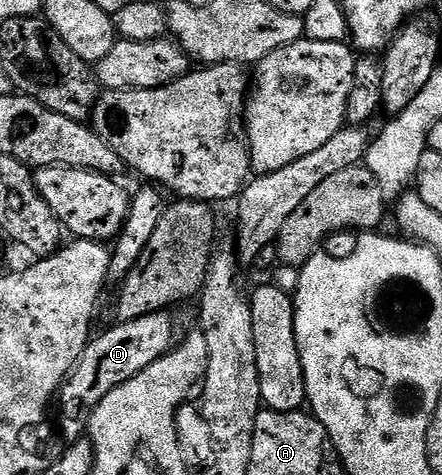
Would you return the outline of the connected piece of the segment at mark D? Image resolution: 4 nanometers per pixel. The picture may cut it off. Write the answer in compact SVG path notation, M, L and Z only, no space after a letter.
M165 311L123 320L87 342L56 395L56 407L58 403L62 410L62 423L68 430L76 430L81 423L83 426L89 420L93 407L112 389L170 353L174 345L174 325L169 315L171 314Z

